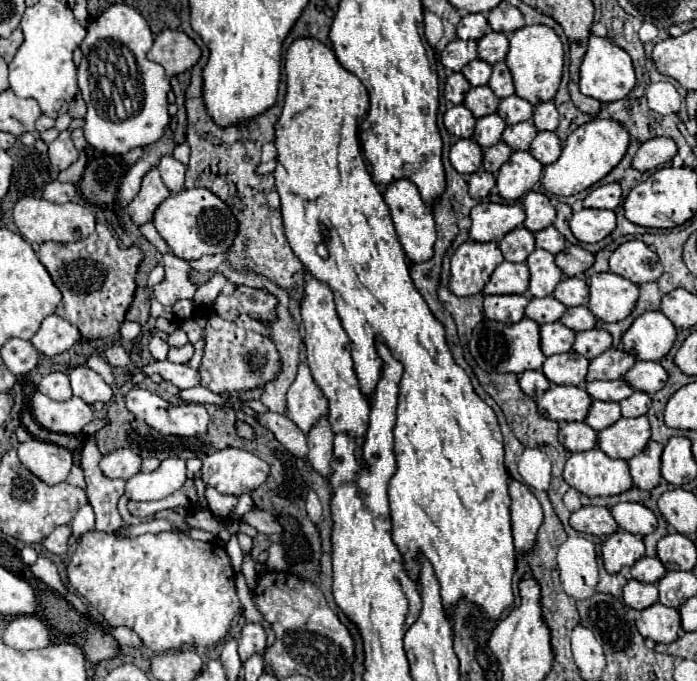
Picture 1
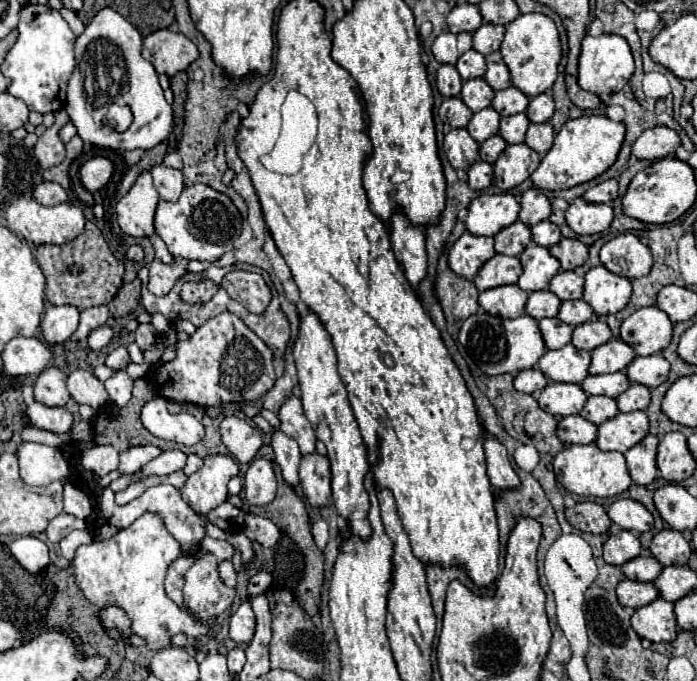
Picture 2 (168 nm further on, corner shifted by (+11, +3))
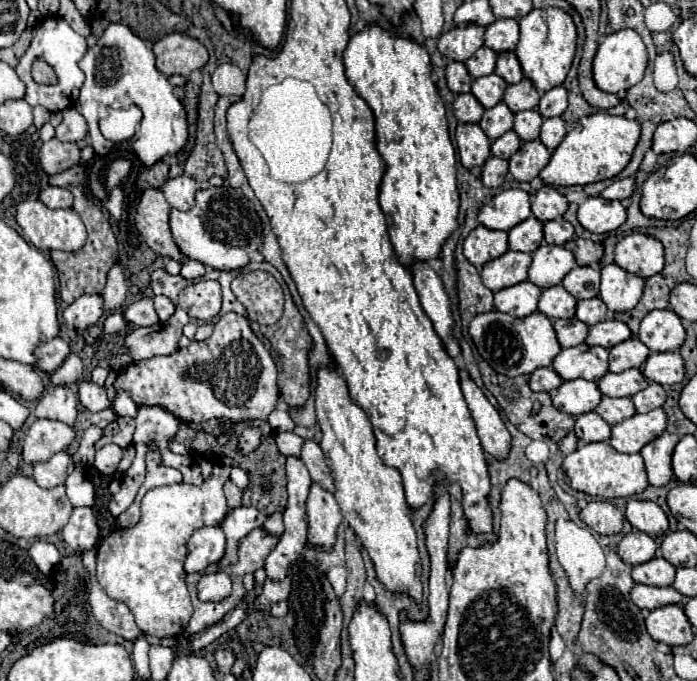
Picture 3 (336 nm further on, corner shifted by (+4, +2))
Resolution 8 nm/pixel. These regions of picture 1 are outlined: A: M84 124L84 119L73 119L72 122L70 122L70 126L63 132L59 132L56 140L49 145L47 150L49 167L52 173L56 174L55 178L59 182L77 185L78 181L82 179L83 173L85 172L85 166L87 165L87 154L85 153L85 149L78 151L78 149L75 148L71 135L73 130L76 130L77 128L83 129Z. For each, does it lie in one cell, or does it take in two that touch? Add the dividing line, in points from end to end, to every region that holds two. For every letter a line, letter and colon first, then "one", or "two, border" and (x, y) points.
A: two, border (79, 151), (75, 160), (56, 174)

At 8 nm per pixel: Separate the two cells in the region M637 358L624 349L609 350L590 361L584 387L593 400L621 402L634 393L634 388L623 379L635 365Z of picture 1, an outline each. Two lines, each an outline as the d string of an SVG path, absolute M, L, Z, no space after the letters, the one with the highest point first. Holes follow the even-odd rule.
M610 347L609 350L590 361L586 381L618 380L635 365L637 358L624 349Z
M623 378L618 380L604 380L593 382L585 381L584 387L593 400L621 402L634 393L634 388Z

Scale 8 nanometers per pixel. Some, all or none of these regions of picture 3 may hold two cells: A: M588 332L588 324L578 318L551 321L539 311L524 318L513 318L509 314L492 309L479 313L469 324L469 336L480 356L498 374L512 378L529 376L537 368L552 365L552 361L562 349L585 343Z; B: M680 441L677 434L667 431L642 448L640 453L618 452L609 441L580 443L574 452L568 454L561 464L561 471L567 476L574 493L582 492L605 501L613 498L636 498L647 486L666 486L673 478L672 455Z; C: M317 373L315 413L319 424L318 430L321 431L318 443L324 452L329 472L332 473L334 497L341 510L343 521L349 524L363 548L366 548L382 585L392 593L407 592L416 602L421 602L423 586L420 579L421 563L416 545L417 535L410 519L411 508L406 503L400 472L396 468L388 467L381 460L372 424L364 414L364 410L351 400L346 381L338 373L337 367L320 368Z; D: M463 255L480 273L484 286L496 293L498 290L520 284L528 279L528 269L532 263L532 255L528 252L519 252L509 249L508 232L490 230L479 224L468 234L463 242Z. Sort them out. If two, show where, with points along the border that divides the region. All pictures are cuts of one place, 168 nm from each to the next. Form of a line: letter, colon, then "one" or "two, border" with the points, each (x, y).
A: two, border (553, 321), (552, 327), (555, 331), (557, 342), (562, 348)
B: two, border (639, 453), (644, 463), (649, 484)
C: one
D: two, border (508, 249), (497, 257), (490, 259), (480, 271)

